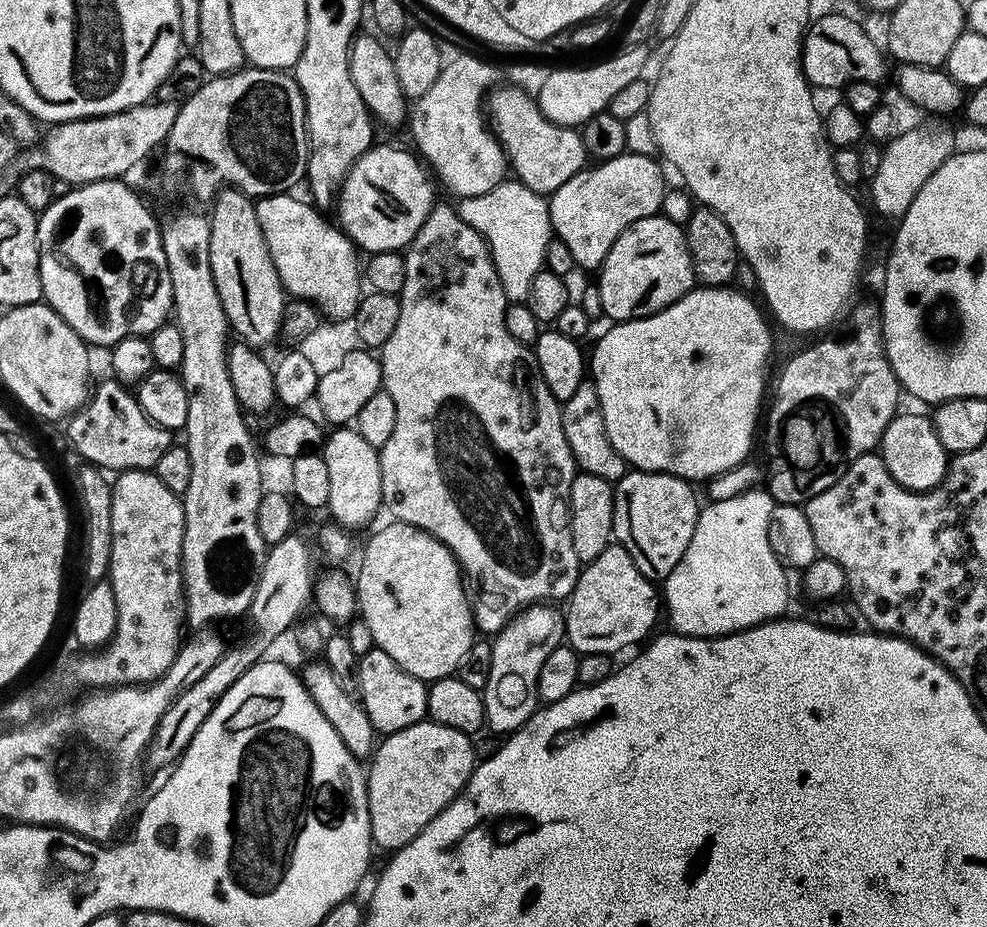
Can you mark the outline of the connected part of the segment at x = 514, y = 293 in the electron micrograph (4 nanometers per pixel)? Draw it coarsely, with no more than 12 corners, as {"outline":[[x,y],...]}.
{"outline":[[520,181],[463,199],[509,303],[527,303],[555,237],[551,203]]}

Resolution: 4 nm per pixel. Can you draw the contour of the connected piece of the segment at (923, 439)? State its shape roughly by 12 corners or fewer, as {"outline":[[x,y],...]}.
{"outline":[[929,417],[886,426],[878,455],[907,492],[948,477],[950,453]]}

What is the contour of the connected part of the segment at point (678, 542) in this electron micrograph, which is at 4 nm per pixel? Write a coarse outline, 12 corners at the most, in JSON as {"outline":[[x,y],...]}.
{"outline":[[639,470],[615,487],[615,541],[666,582],[694,540],[689,481]]}

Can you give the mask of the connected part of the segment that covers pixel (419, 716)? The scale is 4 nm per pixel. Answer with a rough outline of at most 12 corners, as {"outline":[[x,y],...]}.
{"outline":[[379,650],[358,699],[387,738],[429,719],[429,685]]}

